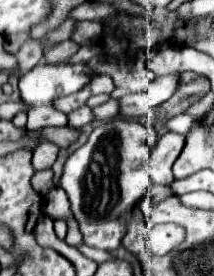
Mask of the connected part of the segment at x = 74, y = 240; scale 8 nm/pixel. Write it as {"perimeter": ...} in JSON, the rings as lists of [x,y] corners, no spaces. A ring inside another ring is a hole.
{"perimeter":[[[68,219],[68,235],[66,235],[64,241],[66,241],[68,245],[72,245],[72,247],[80,247],[80,245],[84,245],[82,235],[80,235],[80,231],[78,231],[74,219]]]}

